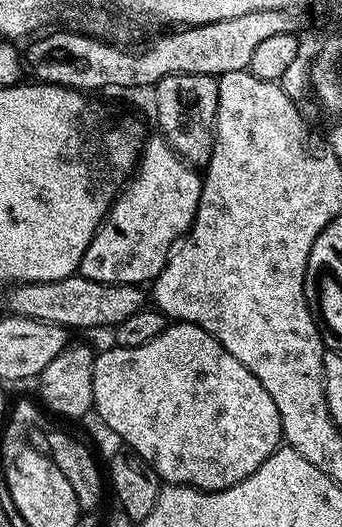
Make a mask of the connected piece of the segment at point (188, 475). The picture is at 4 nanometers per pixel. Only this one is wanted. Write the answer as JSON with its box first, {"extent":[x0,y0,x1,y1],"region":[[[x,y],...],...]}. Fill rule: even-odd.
{"extent":[93,322,283,492],"region":[[[173,322],[158,336],[151,338],[151,342],[143,342],[143,346],[134,348],[109,346],[106,352],[98,351],[93,358],[93,407],[103,416],[104,422],[119,434],[122,445],[136,452],[151,465],[166,485],[188,484],[191,488],[202,488],[205,492],[222,492],[225,488],[243,482],[243,478],[255,474],[255,470],[259,470],[259,466],[267,462],[270,454],[283,444],[279,410],[275,410],[275,402],[271,402],[271,394],[263,390],[263,382],[259,382],[259,378],[255,378],[255,374],[251,374],[251,370],[247,370],[247,366],[243,366],[239,358],[227,354],[227,350],[223,350],[221,343],[211,338],[211,334],[207,334],[207,330],[194,324]]]}

